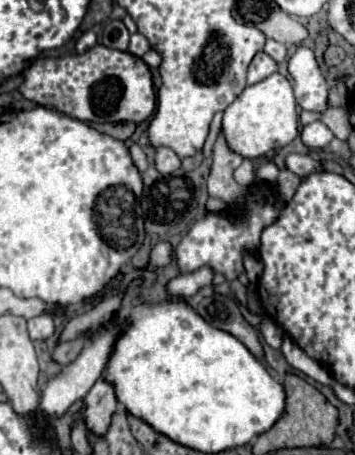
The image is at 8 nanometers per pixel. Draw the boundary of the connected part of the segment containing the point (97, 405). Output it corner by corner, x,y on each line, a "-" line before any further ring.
101,377
91,391
87,393
87,397
83,399
87,409
85,409
85,423
87,429
93,431
95,435
103,435
109,427
111,415
117,409
117,395
115,395
115,387
105,381
105,377

